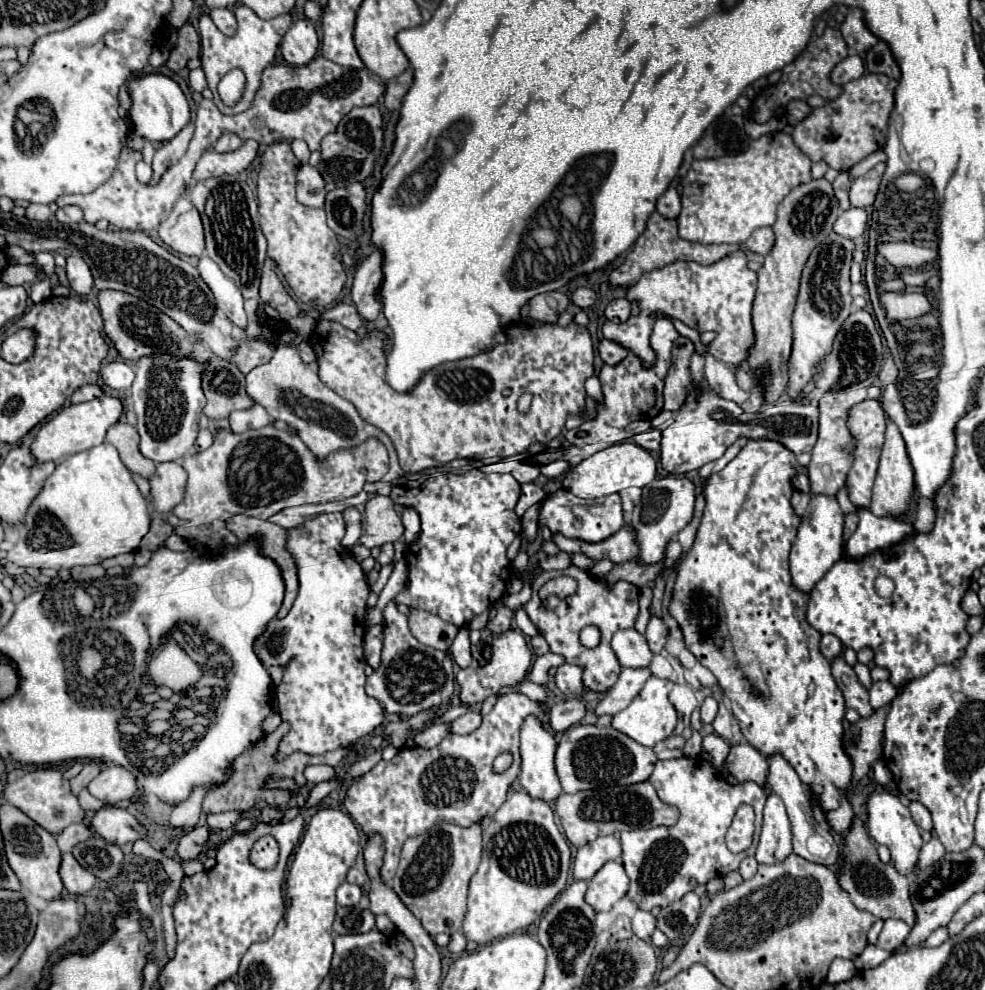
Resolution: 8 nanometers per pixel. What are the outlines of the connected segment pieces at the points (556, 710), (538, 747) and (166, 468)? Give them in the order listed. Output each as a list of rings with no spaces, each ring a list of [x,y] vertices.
[[[567,699],[559,701],[551,707],[551,729],[555,733],[565,733],[569,727],[577,725],[585,715],[585,705],[581,699]]]
[[[527,717],[521,727],[521,759],[523,759],[523,763],[521,763],[519,783],[533,799],[543,799],[545,803],[555,801],[563,793],[559,777],[555,773],[555,747],[557,747],[557,743],[553,739],[553,733],[543,729],[535,717]]]
[[[175,461],[159,463],[155,475],[151,475],[151,505],[157,513],[171,513],[173,507],[183,499],[187,473]]]

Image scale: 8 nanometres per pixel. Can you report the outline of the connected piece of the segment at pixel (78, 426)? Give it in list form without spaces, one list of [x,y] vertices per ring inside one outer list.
[[[103,395],[93,401],[63,407],[49,421],[45,421],[41,425],[39,433],[33,437],[33,441],[29,445],[29,451],[35,459],[35,463],[61,461],[63,457],[75,455],[79,451],[85,451],[85,449],[91,449],[91,447],[103,443],[107,429],[111,425],[115,425],[121,415],[123,415],[123,405],[119,399],[115,399],[111,395]]]

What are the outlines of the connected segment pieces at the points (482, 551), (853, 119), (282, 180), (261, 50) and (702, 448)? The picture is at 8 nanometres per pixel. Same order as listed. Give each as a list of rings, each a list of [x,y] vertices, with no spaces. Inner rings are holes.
[[[479,469],[467,471],[463,475],[437,473],[437,477],[429,477],[419,489],[395,487],[391,491],[391,499],[405,507],[413,505],[421,515],[421,533],[409,545],[405,557],[409,565],[407,587],[395,597],[395,603],[405,603],[407,607],[439,615],[443,621],[459,629],[469,625],[473,617],[489,609],[505,593],[511,575],[511,563],[505,557],[505,551],[511,541],[521,535],[521,519],[513,511],[519,495],[521,485],[513,475],[485,475]]]
[[[863,75],[855,81],[849,81],[843,87],[841,97],[827,101],[827,105],[815,109],[807,119],[803,119],[793,129],[795,145],[811,161],[827,161],[829,167],[837,171],[847,171],[867,155],[877,149],[883,149],[887,135],[887,121],[893,109],[893,91],[897,87],[895,79],[885,75]]]
[[[287,141],[273,143],[261,153],[261,171],[257,175],[259,223],[267,239],[267,257],[277,263],[297,299],[309,307],[317,307],[317,311],[323,311],[341,293],[345,271],[341,261],[335,257],[339,243],[337,235],[325,221],[325,211],[303,207],[295,199],[297,169],[299,161]]]
[[[237,5],[235,7],[235,17],[237,17],[237,33],[233,37],[225,37],[217,27],[215,23],[211,21],[209,15],[203,15],[199,19],[199,39],[201,39],[201,63],[203,63],[203,71],[207,75],[207,87],[213,91],[213,103],[219,107],[219,111],[223,111],[225,115],[236,115],[249,109],[254,97],[255,91],[261,87],[261,71],[275,59],[275,51],[281,43],[281,37],[285,35],[285,31],[289,29],[291,25],[291,15],[285,13],[285,15],[279,15],[275,19],[261,19],[257,17],[249,7],[245,5]],[[231,69],[243,69],[243,73],[246,75],[245,95],[242,95],[241,100],[234,107],[225,107],[217,95],[217,83],[219,79],[231,71]]]
[[[691,391],[687,403],[677,411],[675,423],[665,427],[661,433],[661,467],[671,475],[685,475],[689,471],[701,469],[705,463],[717,461],[725,451],[743,435],[735,423],[739,423],[743,411],[737,413],[733,401],[725,401],[711,391],[699,391],[695,401],[695,391]]]

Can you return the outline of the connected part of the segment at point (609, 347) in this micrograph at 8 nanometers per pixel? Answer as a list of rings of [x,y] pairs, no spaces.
[[[603,339],[603,341],[599,343],[599,355],[601,355],[601,359],[603,359],[607,365],[615,367],[615,365],[619,365],[619,363],[629,355],[629,351],[623,349],[621,345],[613,343],[613,341]]]

